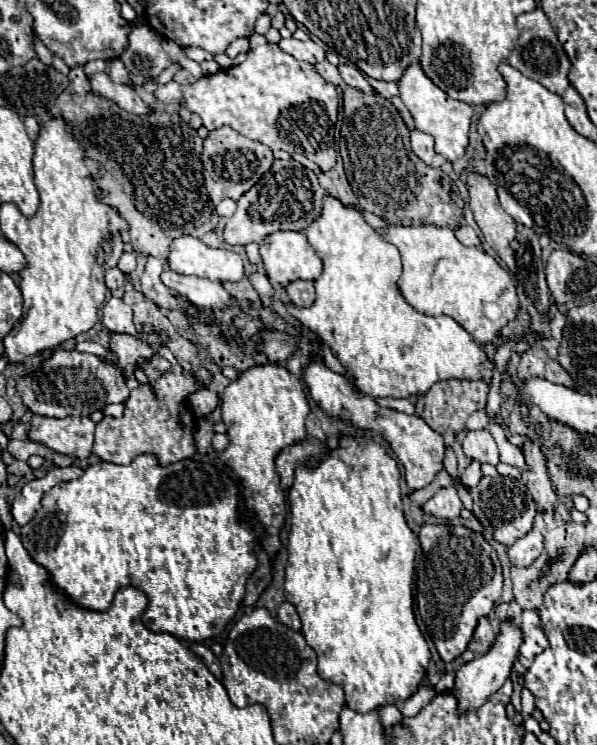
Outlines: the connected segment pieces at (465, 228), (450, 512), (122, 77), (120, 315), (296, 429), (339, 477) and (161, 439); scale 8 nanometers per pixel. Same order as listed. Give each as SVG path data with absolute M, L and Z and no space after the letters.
M462 224L460 228L456 228L456 238L464 244L464 246L480 246L480 238L478 234L468 226L468 224Z
M454 486L440 488L424 506L422 512L428 516L436 516L442 520L454 520L460 516L460 510L464 508L458 492Z
M118 58L108 60L108 64L106 64L106 74L110 76L112 82L116 82L116 84L126 84L126 86L134 88L134 82L130 80L130 72L124 68L124 64L122 64Z
M110 298L102 306L102 322L112 332L126 332L136 334L133 322L133 311L126 306L121 298Z
M276 364L252 366L238 380L234 380L224 390L222 398L222 422L226 426L226 436L230 440L228 448L220 454L220 462L232 468L244 486L244 504L250 514L266 528L262 548L270 558L280 550L280 530L284 526L284 492L280 488L280 476L276 472L274 460L282 448L306 440L304 420L310 412L308 400L302 390L302 382L294 378L288 370Z
M342 436L340 446L336 450L330 450L330 454L320 462L320 466L308 470L304 466L296 468L296 478L290 488L288 500L290 500L290 534L288 534L288 564L286 564L286 578L284 578L284 594L290 604L296 606L300 620L302 620L302 634L306 642L314 648L318 654L318 674L332 684L338 684L344 688L346 694L346 706L354 712L366 714L372 710L378 710L386 704L402 704L406 702L422 684L426 676L426 668L430 662L430 650L428 644L416 624L414 612L412 612L412 576L414 576L414 560L419 547L417 534L410 532L404 512L402 512L402 498L400 498L400 470L398 464L384 452L380 444L366 438L348 438Z
M164 374L156 386L144 384L130 392L126 400L126 412L120 420L104 416L96 424L92 452L112 464L130 464L140 454L152 454L160 466L168 466L178 460L192 458L196 454L192 430L194 418L186 408L186 398L194 392L194 380L186 374Z

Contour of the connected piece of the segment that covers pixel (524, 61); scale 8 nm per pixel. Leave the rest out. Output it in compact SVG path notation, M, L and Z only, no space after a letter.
M536 8L532 12L526 12L526 14L520 14L518 20L518 30L520 30L520 38L518 38L518 44L514 46L510 58L508 58L508 64L516 70L520 70L524 76L540 82L542 86L546 86L550 92L554 94L564 94L564 90L568 88L570 80L568 80L568 72L570 72L570 66L572 62L568 60L568 54L564 52L562 44L558 42L556 38L556 32L550 24L550 20L546 18L546 14L542 12L542 8Z

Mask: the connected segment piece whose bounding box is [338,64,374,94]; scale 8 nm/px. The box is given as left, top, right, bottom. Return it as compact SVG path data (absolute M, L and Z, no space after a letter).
M340 64L338 70L340 70L340 74L342 74L342 78L344 78L344 82L348 86L358 88L358 90L362 90L366 94L374 94L374 88L368 84L368 80L364 78L364 74L354 64Z

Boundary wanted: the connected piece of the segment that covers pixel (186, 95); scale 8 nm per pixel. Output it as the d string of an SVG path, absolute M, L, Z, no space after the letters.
M264 44L248 50L248 58L194 84L158 84L154 96L164 104L184 104L202 118L208 130L230 126L236 132L266 144L272 150L300 152L316 162L322 172L336 164L334 124L338 116L338 92L312 64L286 54L278 44Z

